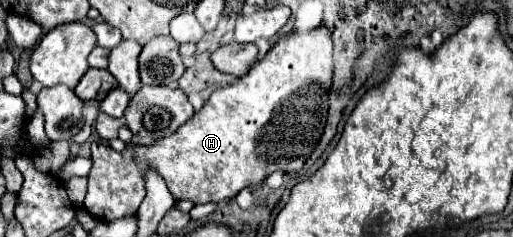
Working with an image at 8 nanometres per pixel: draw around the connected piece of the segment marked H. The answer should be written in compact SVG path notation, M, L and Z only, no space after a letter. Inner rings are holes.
M316 27L308 33L288 33L286 37L280 37L266 57L256 61L234 85L216 89L206 105L194 113L190 123L182 125L174 135L156 139L152 145L130 143L124 151L114 151L100 141L92 143L92 169L88 173L84 209L100 221L134 215L146 195L144 173L148 169L162 175L176 201L188 199L194 205L228 201L244 187L260 185L276 169L286 173L300 171L324 131L332 69L332 37L326 27Z

